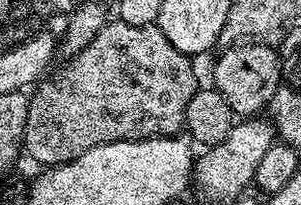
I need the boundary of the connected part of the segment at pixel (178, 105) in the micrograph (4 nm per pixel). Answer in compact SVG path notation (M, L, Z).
M120 20L110 21L97 34L93 43L76 57L75 62L73 74L77 78L85 77L82 82L76 82L73 78L66 82L61 78L54 82L42 81L29 99L23 150L41 168L62 166L83 156L83 152L91 152L91 148L103 144L171 138L186 129L188 104L199 89L197 66L193 63L196 61L190 55L179 52L179 48L167 40L160 25L132 26Z

